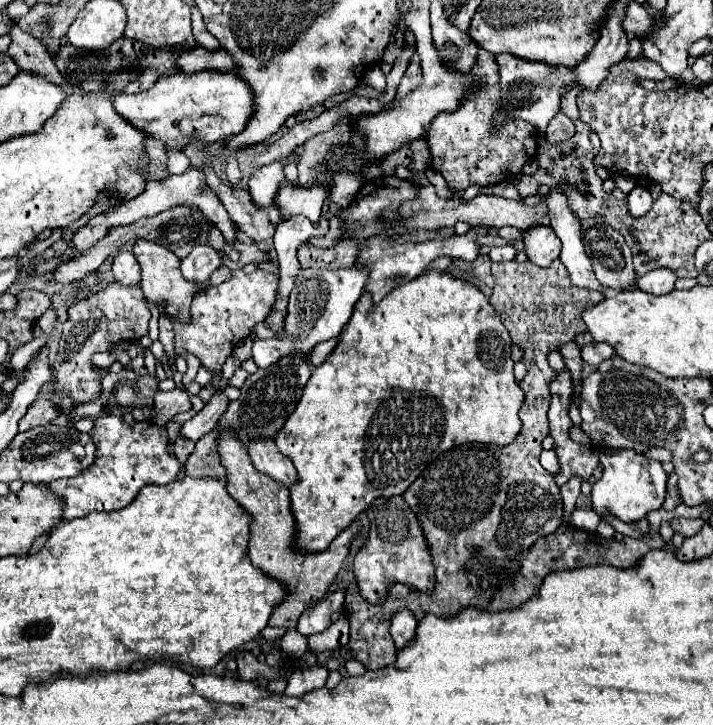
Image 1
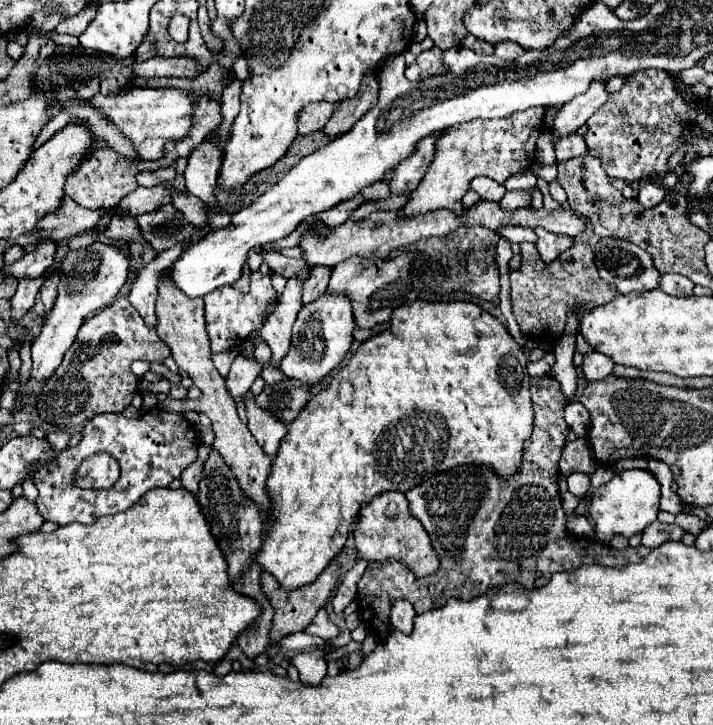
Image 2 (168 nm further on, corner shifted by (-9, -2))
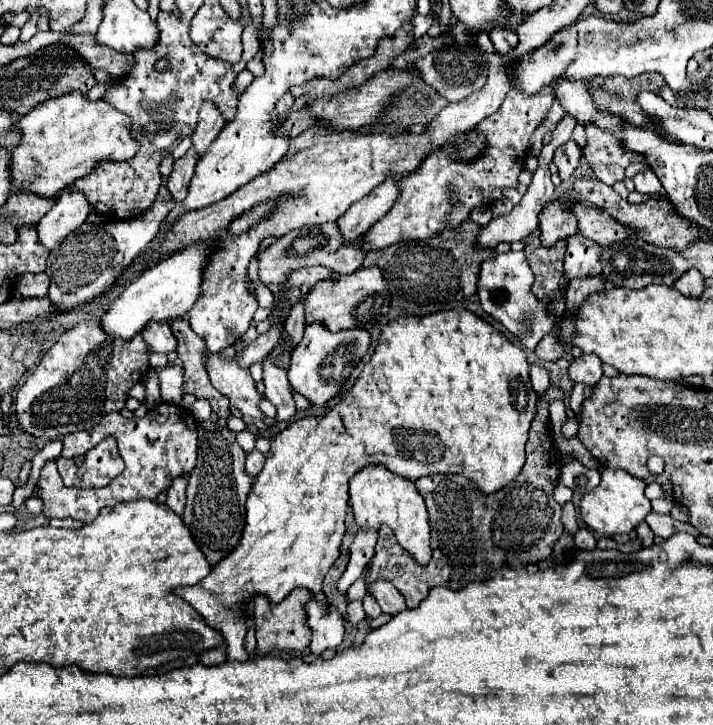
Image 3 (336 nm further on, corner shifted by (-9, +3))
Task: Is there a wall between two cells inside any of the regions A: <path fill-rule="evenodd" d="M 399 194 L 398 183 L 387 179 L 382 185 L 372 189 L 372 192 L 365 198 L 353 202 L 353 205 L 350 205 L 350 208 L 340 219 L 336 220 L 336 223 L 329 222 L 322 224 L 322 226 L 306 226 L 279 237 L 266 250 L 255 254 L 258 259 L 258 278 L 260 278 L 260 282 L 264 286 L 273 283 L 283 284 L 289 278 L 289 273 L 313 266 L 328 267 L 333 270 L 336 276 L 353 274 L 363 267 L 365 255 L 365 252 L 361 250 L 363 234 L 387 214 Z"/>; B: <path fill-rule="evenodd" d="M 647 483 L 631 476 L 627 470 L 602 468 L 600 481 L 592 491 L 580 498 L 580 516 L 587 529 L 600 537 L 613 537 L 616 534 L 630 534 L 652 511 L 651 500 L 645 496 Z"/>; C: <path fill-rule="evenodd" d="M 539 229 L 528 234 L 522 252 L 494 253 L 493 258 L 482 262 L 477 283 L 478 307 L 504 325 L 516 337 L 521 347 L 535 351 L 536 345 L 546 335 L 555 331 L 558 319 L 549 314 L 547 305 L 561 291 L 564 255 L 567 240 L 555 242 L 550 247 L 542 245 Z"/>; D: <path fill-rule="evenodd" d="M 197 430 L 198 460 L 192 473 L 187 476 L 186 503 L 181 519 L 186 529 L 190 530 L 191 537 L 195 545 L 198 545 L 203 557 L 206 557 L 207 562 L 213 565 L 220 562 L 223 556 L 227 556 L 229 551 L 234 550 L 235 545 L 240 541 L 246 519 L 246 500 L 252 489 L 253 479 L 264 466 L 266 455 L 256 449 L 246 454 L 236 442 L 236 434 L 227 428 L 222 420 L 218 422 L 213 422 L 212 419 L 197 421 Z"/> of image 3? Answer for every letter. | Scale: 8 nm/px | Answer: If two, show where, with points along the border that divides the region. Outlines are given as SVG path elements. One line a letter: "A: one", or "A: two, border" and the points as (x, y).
A: two, border (336, 223), (339, 235), (345, 242), (358, 236), (362, 237)
B: one
C: two, border (524, 251), (529, 268), (534, 274), (531, 290), (546, 305)
D: two, border (246, 454), (244, 470), (253, 478)

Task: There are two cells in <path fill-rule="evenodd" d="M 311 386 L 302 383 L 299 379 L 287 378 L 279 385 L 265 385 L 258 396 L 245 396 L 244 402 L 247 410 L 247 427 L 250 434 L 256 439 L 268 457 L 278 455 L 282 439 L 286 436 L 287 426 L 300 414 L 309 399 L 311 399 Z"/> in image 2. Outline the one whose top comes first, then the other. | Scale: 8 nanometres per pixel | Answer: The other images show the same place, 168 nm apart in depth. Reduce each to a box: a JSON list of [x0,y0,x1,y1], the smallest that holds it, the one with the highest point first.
[[253,378,311,426],[244,396,287,458]]

